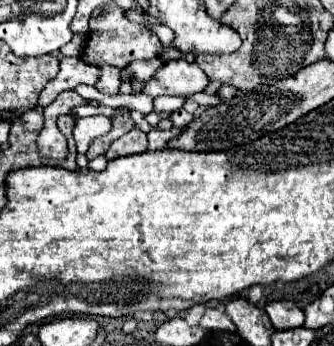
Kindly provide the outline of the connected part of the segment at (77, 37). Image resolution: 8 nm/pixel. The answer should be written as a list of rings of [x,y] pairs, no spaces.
[[[74,34],[72,40],[64,45],[61,49],[60,52],[63,54],[65,57],[79,57],[84,50],[85,46],[85,38],[80,35],[80,34]]]

